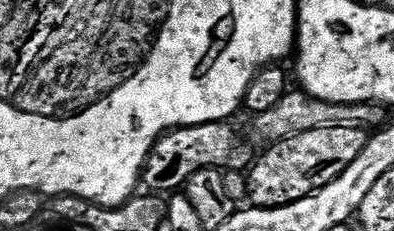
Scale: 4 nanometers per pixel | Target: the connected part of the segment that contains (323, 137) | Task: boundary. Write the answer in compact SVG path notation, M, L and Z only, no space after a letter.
M323 127L322 129L310 129L310 133L298 133L298 137L290 137L281 143L271 144L264 156L253 162L248 175L248 195L253 207L285 207L302 197L306 197L312 191L322 189L322 185L330 185L334 177L338 177L350 165L354 165L354 157L362 153L368 144L369 132L362 127Z

